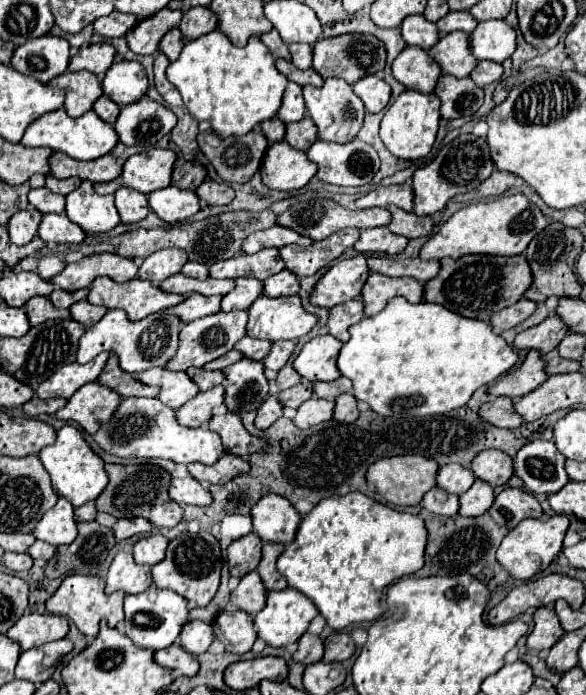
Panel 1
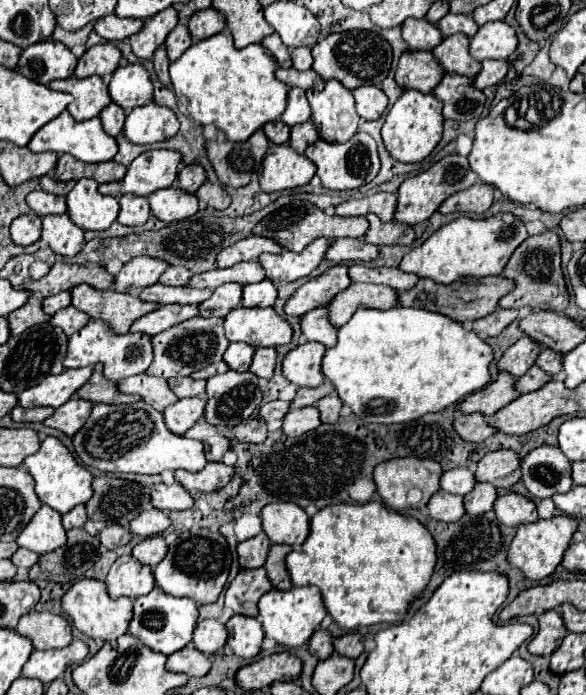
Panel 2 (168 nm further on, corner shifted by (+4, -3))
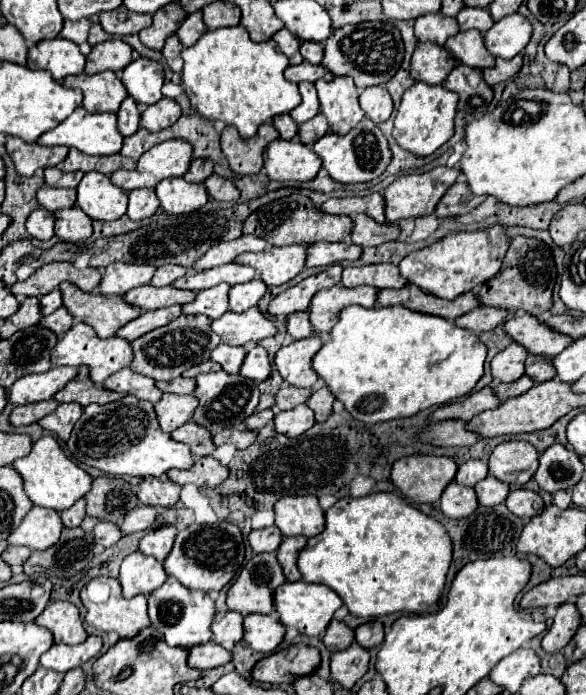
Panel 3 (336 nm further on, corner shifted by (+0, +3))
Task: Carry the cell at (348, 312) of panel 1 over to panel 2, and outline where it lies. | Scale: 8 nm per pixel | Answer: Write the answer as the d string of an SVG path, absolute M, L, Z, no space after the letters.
M316 308L316 310L306 312L300 320L300 326L302 326L302 334L308 342L312 342L312 340L320 342L326 348L336 344L336 330L338 328L334 328L328 322L328 310L326 308Z

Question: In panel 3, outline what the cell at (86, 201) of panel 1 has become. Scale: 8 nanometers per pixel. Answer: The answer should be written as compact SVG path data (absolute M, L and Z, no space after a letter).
M88 172L78 184L76 204L92 220L118 220L126 214L128 194L114 186L106 174Z

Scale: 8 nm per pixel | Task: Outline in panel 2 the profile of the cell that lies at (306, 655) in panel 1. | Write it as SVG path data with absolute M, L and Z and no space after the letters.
M318 628L318 630L312 634L310 642L308 642L308 650L310 650L318 660L326 660L328 656L334 654L332 640L334 640L334 638L332 638L332 634L330 634L328 630Z

